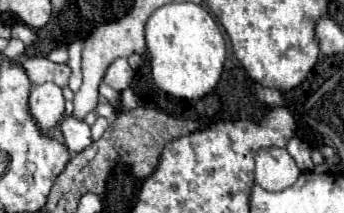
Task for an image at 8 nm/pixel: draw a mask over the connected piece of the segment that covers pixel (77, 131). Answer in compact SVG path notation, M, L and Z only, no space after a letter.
M73 114L63 116L63 120L59 122L59 126L61 126L61 132L63 132L65 144L67 144L67 148L69 148L73 154L85 150L85 148L93 142L93 140L91 140L89 124L87 124L85 120L75 118Z

